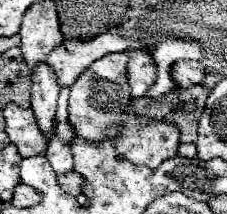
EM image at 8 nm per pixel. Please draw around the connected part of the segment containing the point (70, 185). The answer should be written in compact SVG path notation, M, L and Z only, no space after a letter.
M75 170L67 172L65 176L57 176L57 180L59 180L61 188L63 188L67 194L71 194L71 196L79 196L79 194L83 194L85 178L83 178L81 174L77 174Z

